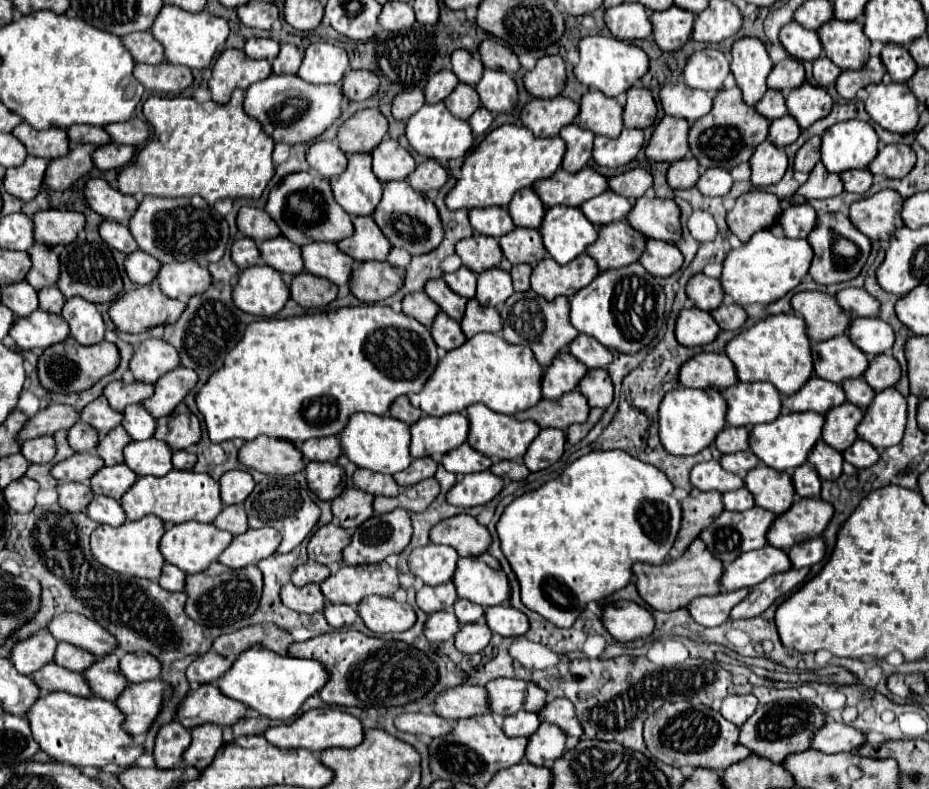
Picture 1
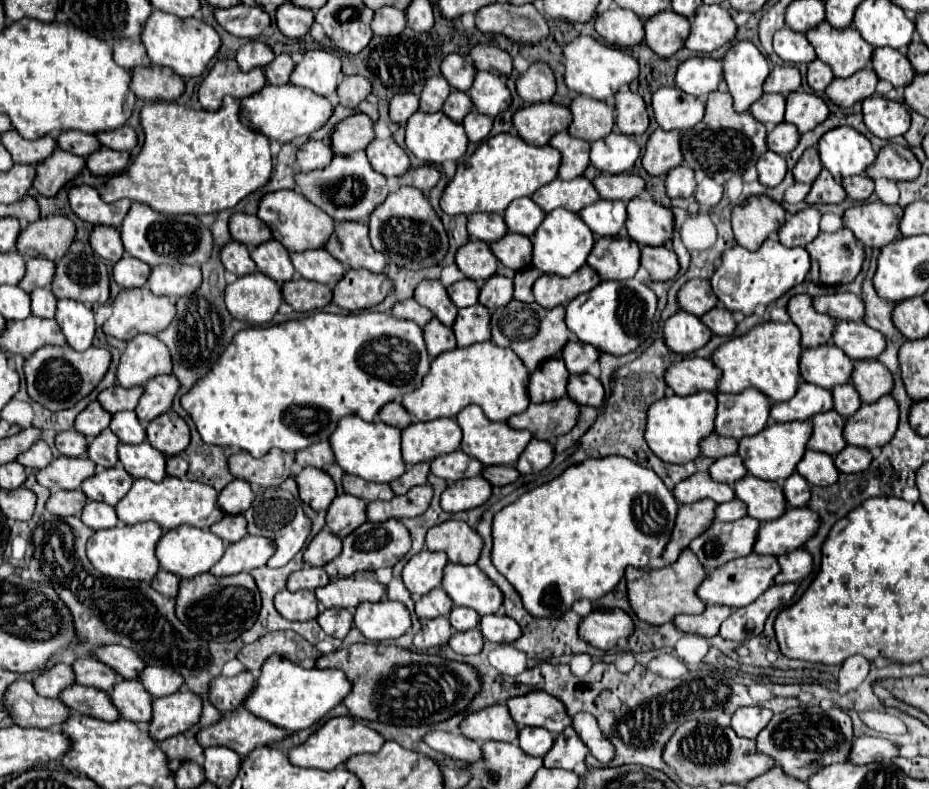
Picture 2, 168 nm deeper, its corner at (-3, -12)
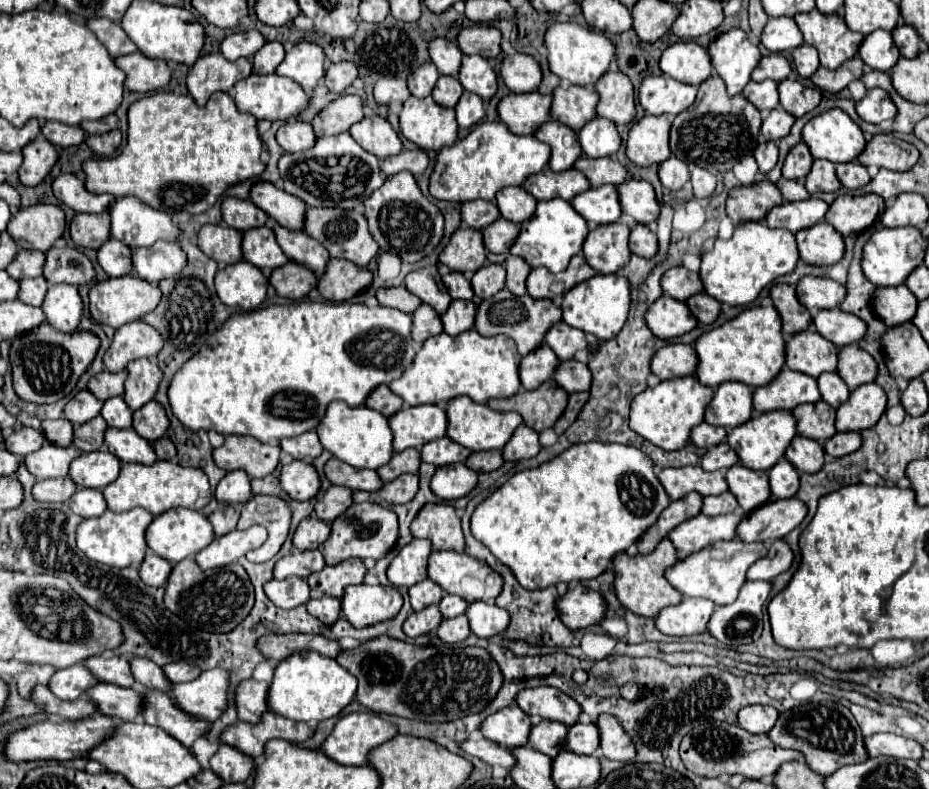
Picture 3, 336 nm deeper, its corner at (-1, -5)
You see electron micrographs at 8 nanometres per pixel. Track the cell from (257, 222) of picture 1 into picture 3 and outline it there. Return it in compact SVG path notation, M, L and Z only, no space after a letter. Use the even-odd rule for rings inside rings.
M226 197L222 203L222 221L228 227L244 233L254 227L264 227L268 223L268 215L258 209L250 199L240 201L236 197Z

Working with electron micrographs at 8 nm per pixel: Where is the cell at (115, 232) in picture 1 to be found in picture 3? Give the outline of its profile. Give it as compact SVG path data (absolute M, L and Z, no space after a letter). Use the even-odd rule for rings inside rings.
M76 213L70 223L70 237L76 245L100 249L100 245L110 239L110 215Z

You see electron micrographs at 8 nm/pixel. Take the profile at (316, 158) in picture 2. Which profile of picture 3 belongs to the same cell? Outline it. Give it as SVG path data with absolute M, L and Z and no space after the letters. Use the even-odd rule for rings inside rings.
M292 119L292 121L286 121L286 123L278 129L276 139L278 139L280 147L282 147L286 153L300 153L300 151L310 149L310 145L314 145L316 135L314 135L314 129L312 129L310 123Z

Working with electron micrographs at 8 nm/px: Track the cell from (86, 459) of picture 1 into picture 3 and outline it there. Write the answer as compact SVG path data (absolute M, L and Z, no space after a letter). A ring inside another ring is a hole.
M44 445L36 453L26 455L26 467L37 481L66 477L70 469L70 461L74 461L74 457L80 455L82 451L78 451L76 447Z

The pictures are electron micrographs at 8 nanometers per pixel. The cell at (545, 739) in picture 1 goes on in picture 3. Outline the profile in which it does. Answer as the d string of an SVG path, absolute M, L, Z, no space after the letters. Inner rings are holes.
M576 723L572 727L568 727L566 733L566 741L562 745L562 749L578 753L578 755L594 755L598 749L598 727L596 725L582 725Z

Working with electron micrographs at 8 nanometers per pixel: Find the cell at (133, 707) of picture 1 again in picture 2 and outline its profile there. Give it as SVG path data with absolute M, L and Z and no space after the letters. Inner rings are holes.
M180 690L172 696L154 698L154 716L146 730L156 736L158 742L174 734L182 734L202 716L202 698L190 690Z

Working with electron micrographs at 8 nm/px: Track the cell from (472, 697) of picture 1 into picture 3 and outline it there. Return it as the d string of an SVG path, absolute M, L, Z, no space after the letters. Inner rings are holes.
M510 705L506 709L500 709L496 713L492 713L490 717L486 717L480 725L480 733L504 747L520 747L526 745L528 741L528 731L530 731L530 719L528 715L516 707Z

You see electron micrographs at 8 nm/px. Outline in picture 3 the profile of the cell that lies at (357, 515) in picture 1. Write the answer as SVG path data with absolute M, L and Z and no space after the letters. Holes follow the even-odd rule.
M332 485L326 491L326 495L316 503L316 515L322 521L330 523L334 521L334 517L340 517L350 505L352 505L352 489Z

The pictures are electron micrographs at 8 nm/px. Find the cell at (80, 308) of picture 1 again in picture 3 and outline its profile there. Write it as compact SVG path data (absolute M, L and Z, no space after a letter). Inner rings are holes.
M50 285L46 299L42 303L42 309L46 313L48 323L62 331L62 333L74 333L80 329L80 321L84 315L84 303L78 295L78 289L74 285Z

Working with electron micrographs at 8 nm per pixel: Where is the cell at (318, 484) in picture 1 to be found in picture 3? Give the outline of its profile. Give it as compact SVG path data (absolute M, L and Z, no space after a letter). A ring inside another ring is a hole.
M292 461L282 467L280 485L296 501L314 499L320 491L320 475L308 461Z

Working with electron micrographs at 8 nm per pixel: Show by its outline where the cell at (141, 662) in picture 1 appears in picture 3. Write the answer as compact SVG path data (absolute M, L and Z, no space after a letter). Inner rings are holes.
M178 661L178 663L170 663L170 665L164 665L162 667L164 673L166 673L166 679L170 683L186 683L186 681L192 681L196 679L202 671L194 665L188 665L184 661Z

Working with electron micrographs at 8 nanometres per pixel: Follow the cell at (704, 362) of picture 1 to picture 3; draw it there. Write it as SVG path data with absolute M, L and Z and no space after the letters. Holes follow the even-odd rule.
M682 343L666 345L658 349L656 355L652 357L650 369L660 379L696 375L696 369L698 369L696 351L690 345L682 345Z

